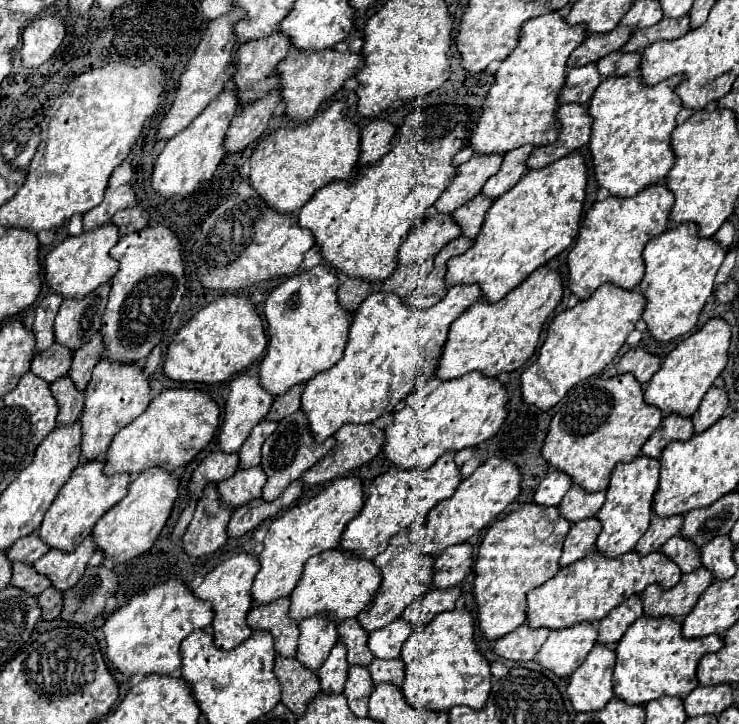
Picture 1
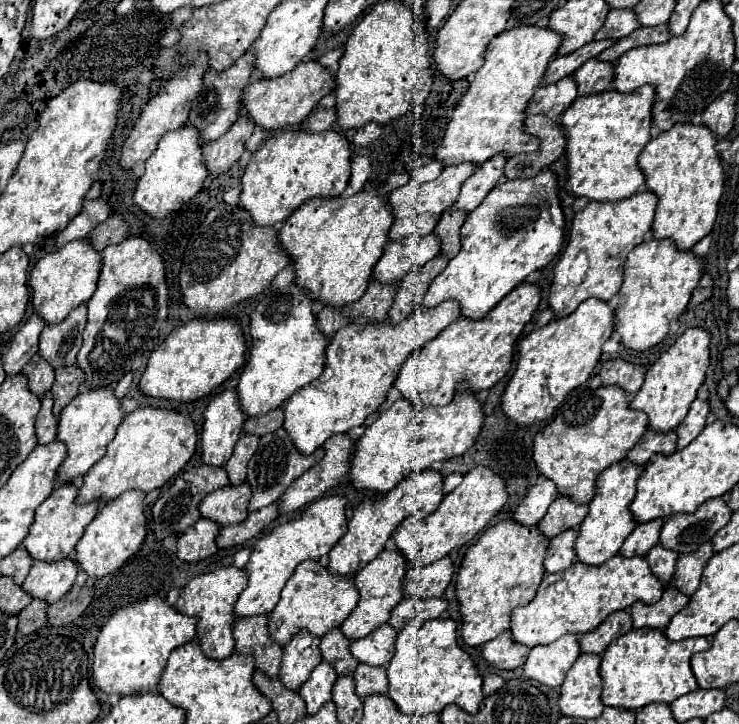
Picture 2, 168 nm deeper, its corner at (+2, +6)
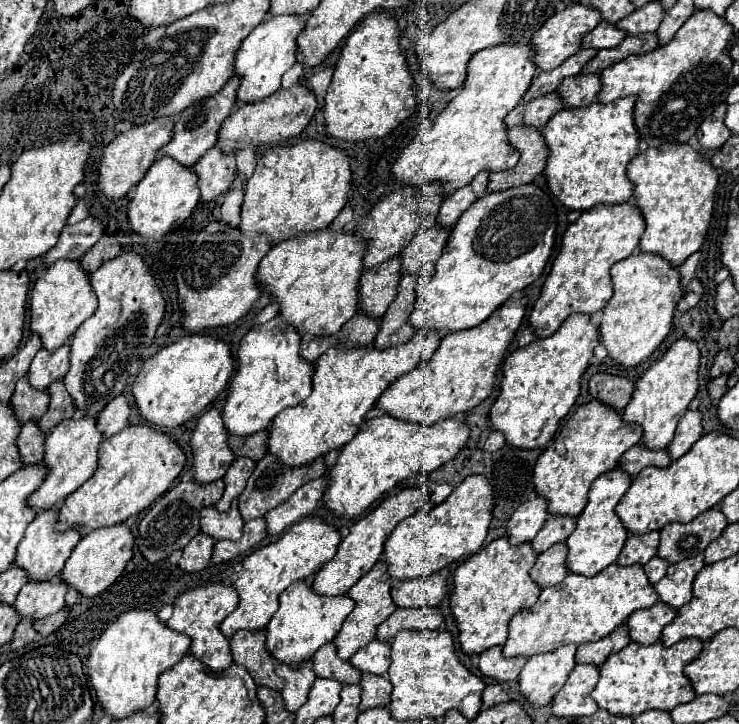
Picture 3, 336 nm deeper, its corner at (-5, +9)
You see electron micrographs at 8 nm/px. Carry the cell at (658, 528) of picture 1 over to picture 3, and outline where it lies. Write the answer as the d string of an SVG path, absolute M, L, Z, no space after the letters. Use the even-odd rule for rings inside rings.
M647 532L641 536L631 536L627 538L617 564L629 566L629 564L647 564L655 554L659 546L659 532Z

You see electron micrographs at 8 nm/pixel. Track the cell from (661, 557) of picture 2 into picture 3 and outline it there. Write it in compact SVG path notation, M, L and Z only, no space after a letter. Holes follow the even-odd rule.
M655 556L655 558L651 558L643 568L645 568L645 574L647 574L649 582L655 584L655 582L659 582L659 580L665 576L667 566L669 566L667 560L661 560L659 556Z

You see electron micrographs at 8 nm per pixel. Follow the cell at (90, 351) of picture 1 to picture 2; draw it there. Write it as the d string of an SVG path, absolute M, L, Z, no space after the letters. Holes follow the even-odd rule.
M76 363L70 367L56 369L56 381L52 385L54 415L58 415L78 395L80 385L82 385L82 369L78 369Z

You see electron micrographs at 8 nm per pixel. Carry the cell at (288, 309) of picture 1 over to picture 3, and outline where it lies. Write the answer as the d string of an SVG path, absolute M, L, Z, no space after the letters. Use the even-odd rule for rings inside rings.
M275 316L267 324L261 324L247 332L235 354L237 370L229 384L229 394L223 404L221 416L227 434L249 436L267 430L271 420L285 408L297 406L311 394L313 364L299 358L301 338L293 326Z

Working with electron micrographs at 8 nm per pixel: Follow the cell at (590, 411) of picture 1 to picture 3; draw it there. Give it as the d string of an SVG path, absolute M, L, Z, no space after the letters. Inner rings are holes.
M593 400L579 406L549 442L549 446L541 452L535 468L533 468L533 484L537 496L547 500L549 514L563 516L579 516L585 502L587 492L595 478L613 470L619 458L641 440L641 426L623 422L621 414L611 406L601 406L601 402Z

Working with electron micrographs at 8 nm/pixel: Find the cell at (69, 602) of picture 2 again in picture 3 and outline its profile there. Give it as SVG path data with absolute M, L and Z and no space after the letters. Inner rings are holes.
M59 610L57 614L53 614L53 616L49 616L49 618L43 618L41 622L35 622L35 630L43 636L43 638L47 638L51 632L55 632L65 620L67 620L67 610Z

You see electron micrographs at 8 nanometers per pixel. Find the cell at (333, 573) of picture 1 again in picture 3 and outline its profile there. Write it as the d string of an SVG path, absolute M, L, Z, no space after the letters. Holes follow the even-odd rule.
M297 582L289 586L281 596L279 596L279 610L273 614L271 622L267 624L267 636L265 636L265 648L269 654L293 668L301 666L303 662L311 660L313 654L327 642L331 642L337 632L341 630L341 624L353 610L353 600L347 596L317 596L307 582Z

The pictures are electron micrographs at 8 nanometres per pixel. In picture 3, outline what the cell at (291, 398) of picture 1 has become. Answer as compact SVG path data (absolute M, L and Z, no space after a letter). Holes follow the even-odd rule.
M267 430L251 434L251 436L245 436L245 438L239 438L239 440L229 440L229 448L235 454L235 458L245 456L245 458L251 458L251 460L259 462L261 456L265 456L265 452L267 452L265 450L265 444L267 444L265 434L267 434Z

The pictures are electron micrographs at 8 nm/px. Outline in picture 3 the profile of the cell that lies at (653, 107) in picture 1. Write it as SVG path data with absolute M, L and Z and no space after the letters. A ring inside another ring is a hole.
M635 96L619 98L613 104L593 102L579 110L557 112L543 128L541 136L547 144L545 182L553 196L569 210L591 210L595 206L623 204L633 194L625 170L631 158L639 154L639 134L633 124Z

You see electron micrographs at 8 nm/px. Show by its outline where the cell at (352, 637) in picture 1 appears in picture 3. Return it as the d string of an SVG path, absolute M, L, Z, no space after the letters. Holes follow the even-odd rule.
M333 642L321 646L313 656L313 672L317 678L333 678L341 684L359 684L361 674L349 662L337 656Z

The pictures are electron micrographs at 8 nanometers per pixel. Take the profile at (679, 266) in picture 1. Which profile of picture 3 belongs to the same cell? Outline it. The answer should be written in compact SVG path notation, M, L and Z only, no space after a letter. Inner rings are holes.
M637 252L611 268L611 282L613 296L599 324L599 340L617 364L637 366L663 342L673 326L673 312L683 296L679 270L655 254Z

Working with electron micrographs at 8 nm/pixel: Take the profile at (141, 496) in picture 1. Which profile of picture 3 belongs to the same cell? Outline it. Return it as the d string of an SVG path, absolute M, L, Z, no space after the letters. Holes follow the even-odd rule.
M117 524L111 528L99 528L91 534L83 536L75 550L71 552L71 558L67 560L65 568L61 570L61 580L75 588L83 598L93 598L101 592L105 592L125 570L127 562L133 556L133 534L125 524Z

